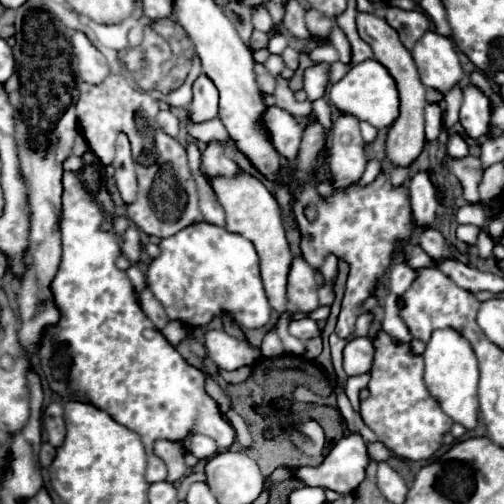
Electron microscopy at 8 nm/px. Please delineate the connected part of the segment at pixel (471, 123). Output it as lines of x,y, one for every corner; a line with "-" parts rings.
474,85
464,89
464,101
460,107
460,123
464,137
478,139
488,131
490,125
490,101

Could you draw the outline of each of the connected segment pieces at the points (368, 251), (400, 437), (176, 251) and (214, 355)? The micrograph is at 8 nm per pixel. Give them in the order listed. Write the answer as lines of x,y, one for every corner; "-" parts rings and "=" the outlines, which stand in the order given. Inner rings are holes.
320,163
318,171
314,171
314,183
306,183
306,187
298,191
298,203
294,203
294,219
300,231
302,257
312,269
320,271
328,255
336,255
338,261
346,261
350,267
336,323
336,335
346,339
354,331
354,323
362,313
362,303
370,297
382,275
390,269
394,251
406,245
412,237
412,213
406,187
394,187
386,171
380,171
380,175
370,185
362,187
360,183
350,183
346,187
334,189
334,193
328,197
318,195
318,183
330,179
332,175
328,163
-
308,203
314,203
318,209
318,217
314,223
306,221
302,213
=
382,329
374,337
374,351
374,365
368,381
370,395
360,407
364,423
396,457
408,461
430,459
442,447
442,437
452,429
454,421
440,409
440,403
424,385
422,355
412,353
412,343
394,343
=
206,221
184,227
176,235
162,239
160,241
160,257
156,257
150,263
146,279
148,279
148,289
164,305
168,319
182,321
188,327
200,327
200,325
206,325
212,317
228,315
242,327
256,329
256,327
264,327
272,313
264,287
262,287
258,255
254,251
254,245
248,239
244,239
242,235
234,235
234,233
226,231
224,227
218,227
218,225
212,225
=
208,331
204,337
204,345
208,351
208,359
212,359
220,369
234,371
258,361
256,347
250,341
230,337
226,331

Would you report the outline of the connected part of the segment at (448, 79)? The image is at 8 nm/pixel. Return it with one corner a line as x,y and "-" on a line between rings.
428,31
414,45
412,59
416,61
420,81
440,93
448,93
464,77
454,45
436,31

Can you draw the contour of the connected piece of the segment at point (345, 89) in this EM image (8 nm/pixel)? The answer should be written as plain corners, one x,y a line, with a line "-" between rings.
368,59
352,67
340,81
336,81
328,91
330,103
344,115
354,115
360,121
368,121
376,129
390,127
398,117
398,89
386,67
378,61

